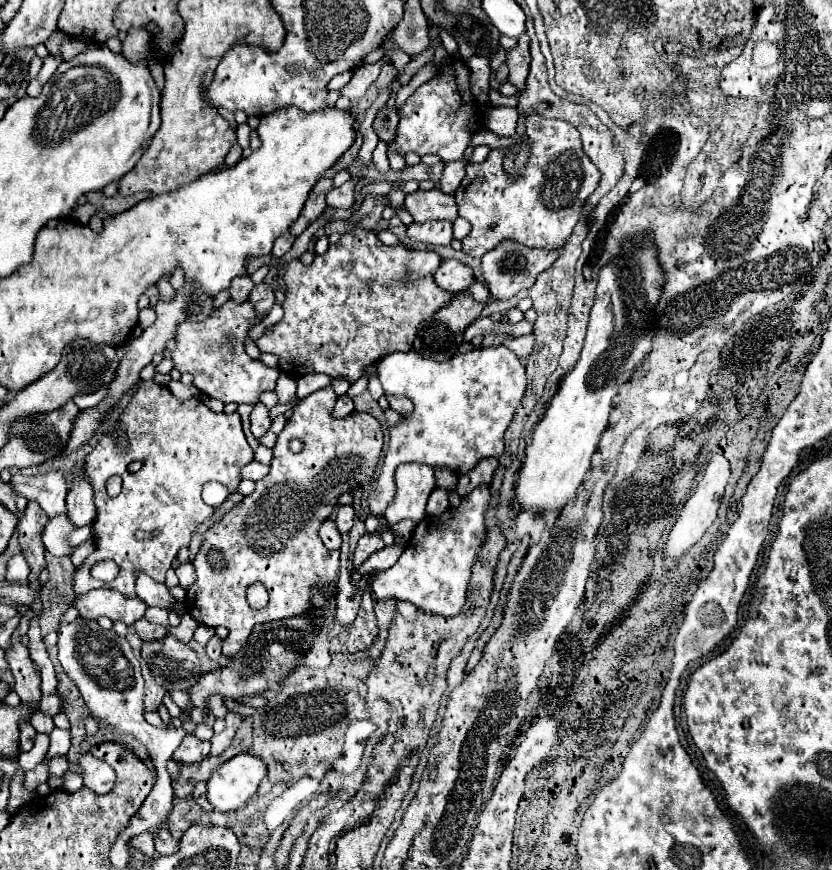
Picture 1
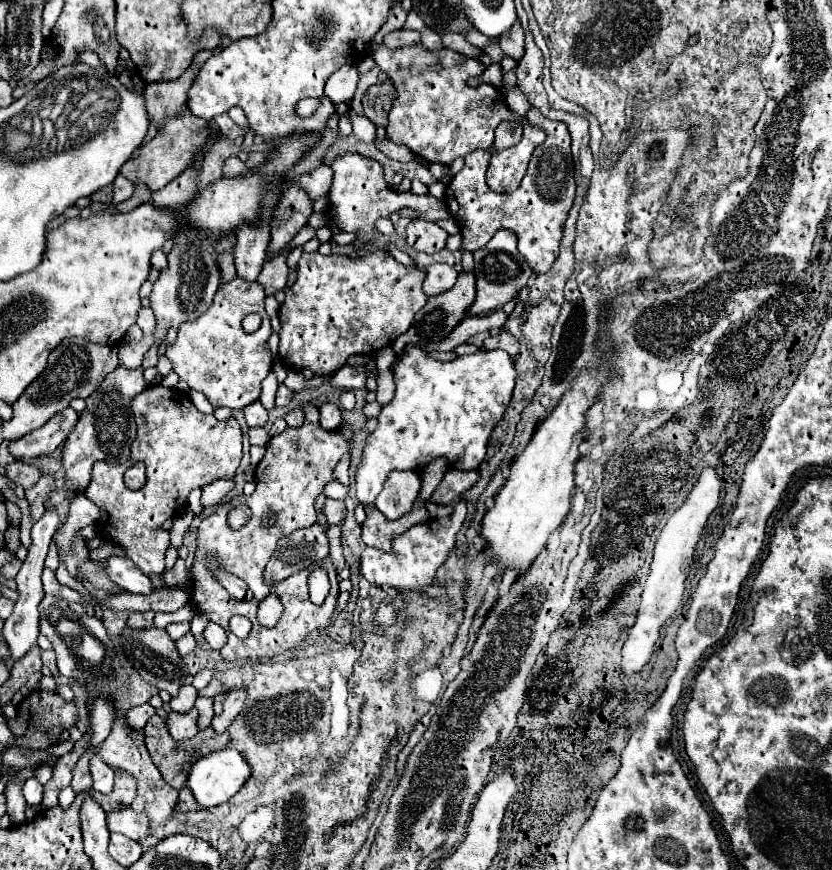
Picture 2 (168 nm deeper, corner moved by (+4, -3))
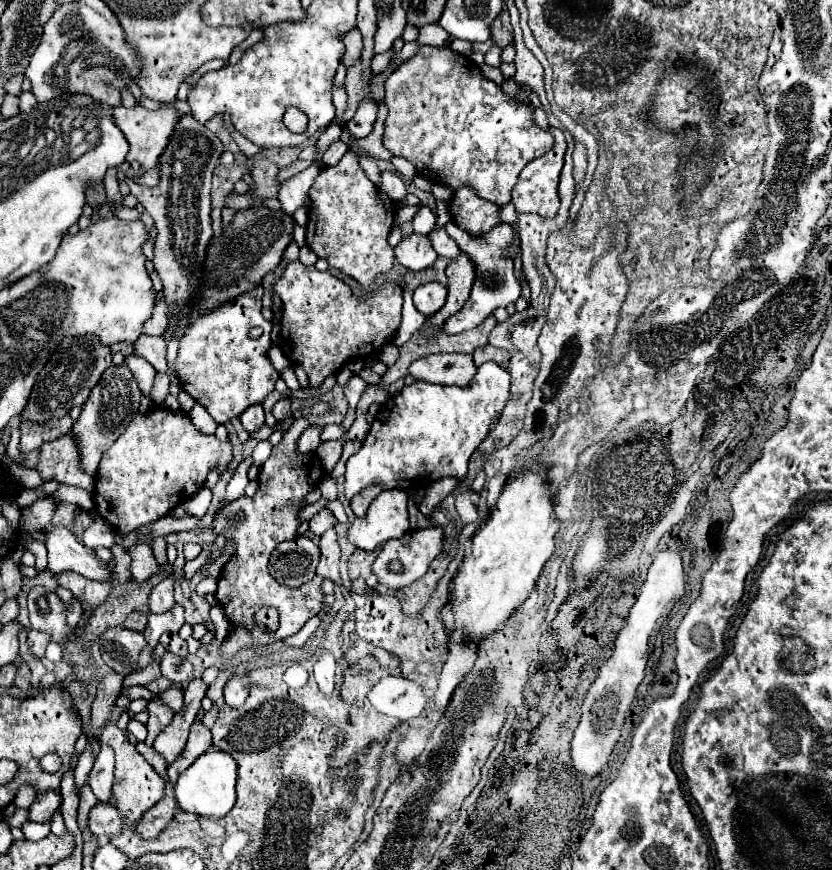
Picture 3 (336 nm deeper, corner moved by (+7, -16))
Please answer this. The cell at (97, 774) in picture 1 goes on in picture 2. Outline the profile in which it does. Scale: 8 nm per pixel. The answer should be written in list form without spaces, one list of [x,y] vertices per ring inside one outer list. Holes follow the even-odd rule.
[[[92,757],[90,759],[90,771],[92,771],[92,789],[100,791],[100,793],[110,793],[112,785],[114,785],[114,771],[100,759],[100,757]]]

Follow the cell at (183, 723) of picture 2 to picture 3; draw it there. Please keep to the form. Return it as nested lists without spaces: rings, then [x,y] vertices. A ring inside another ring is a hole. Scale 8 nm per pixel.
[[[151,700],[149,706],[149,722],[147,722],[147,730],[149,730],[149,736],[147,736],[147,744],[153,746],[153,740],[157,738],[157,732],[161,732],[161,728],[165,728],[165,724],[169,724],[169,720],[173,718],[173,710],[169,706],[165,706],[161,700]]]

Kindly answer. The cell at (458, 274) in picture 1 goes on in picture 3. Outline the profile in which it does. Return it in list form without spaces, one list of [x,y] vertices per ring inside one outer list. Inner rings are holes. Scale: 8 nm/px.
[[[429,282],[429,284],[423,284],[419,286],[415,292],[413,292],[413,302],[415,302],[415,308],[423,314],[423,316],[433,316],[435,312],[441,310],[441,306],[445,304],[445,298],[447,298],[447,288],[439,282]]]

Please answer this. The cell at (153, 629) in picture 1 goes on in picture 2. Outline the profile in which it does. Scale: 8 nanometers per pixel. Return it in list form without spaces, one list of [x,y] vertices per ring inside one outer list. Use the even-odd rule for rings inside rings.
[[[146,611],[146,613],[132,613],[128,617],[128,627],[130,629],[148,629],[154,625],[154,613]]]

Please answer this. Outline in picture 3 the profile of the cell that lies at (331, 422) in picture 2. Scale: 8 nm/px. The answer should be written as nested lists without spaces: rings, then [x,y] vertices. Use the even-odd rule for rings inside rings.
[[[309,426],[297,440],[297,454],[311,454],[317,450],[319,446],[319,434],[321,434],[321,426]]]

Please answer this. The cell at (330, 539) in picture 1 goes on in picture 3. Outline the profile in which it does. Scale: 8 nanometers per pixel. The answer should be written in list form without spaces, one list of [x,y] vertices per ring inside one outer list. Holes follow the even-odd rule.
[[[299,536],[289,542],[281,542],[269,560],[271,576],[285,586],[301,586],[315,576],[319,562],[319,546],[311,538]]]

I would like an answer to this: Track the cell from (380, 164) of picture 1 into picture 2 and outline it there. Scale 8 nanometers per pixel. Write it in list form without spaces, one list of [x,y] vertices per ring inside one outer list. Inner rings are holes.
[[[350,111],[350,119],[352,119],[352,129],[354,129],[352,133],[358,139],[366,141],[366,143],[374,143],[374,139],[376,139],[376,127],[366,117],[360,117],[354,111]]]

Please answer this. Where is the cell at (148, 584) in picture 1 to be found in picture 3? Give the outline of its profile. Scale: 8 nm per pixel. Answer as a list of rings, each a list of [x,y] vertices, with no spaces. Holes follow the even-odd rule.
[[[61,524],[45,532],[45,548],[49,552],[49,570],[55,574],[71,570],[99,582],[111,578],[111,570],[107,564],[99,564],[103,560],[97,558],[95,550],[81,544],[77,536]]]

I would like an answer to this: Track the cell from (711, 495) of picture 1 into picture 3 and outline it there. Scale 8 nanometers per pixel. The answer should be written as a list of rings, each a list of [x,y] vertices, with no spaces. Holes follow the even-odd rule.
[[[665,550],[659,552],[649,568],[649,574],[641,586],[641,594],[633,604],[625,626],[617,634],[615,648],[611,658],[599,668],[595,682],[591,684],[583,704],[581,704],[581,720],[571,740],[571,760],[573,768],[585,776],[597,776],[609,762],[609,756],[621,736],[621,728],[625,724],[625,714],[635,700],[633,684],[641,684],[645,664],[649,654],[653,652],[651,638],[659,632],[665,618],[679,602],[685,592],[685,576],[683,576],[683,562],[679,552]]]

